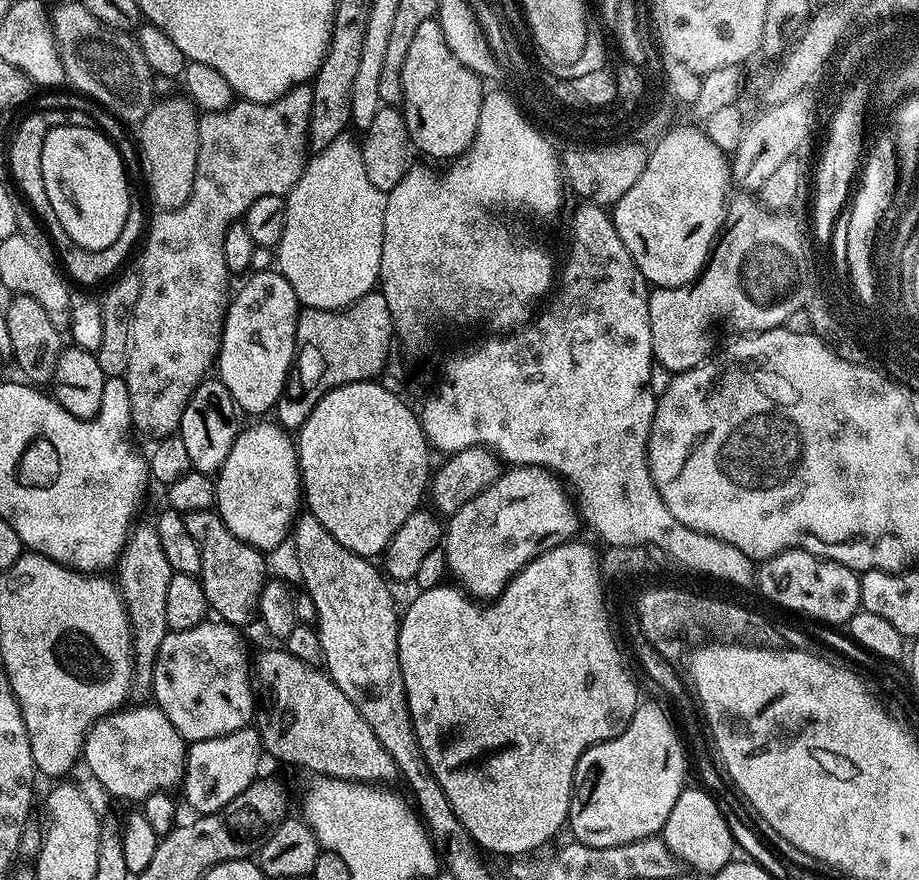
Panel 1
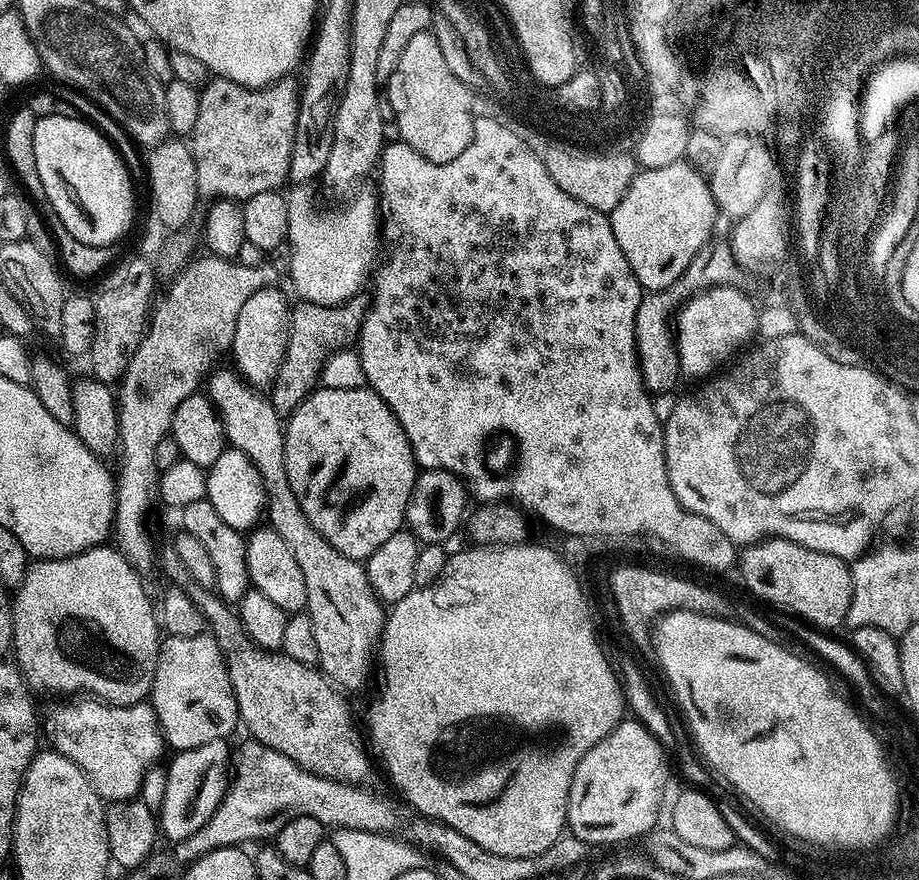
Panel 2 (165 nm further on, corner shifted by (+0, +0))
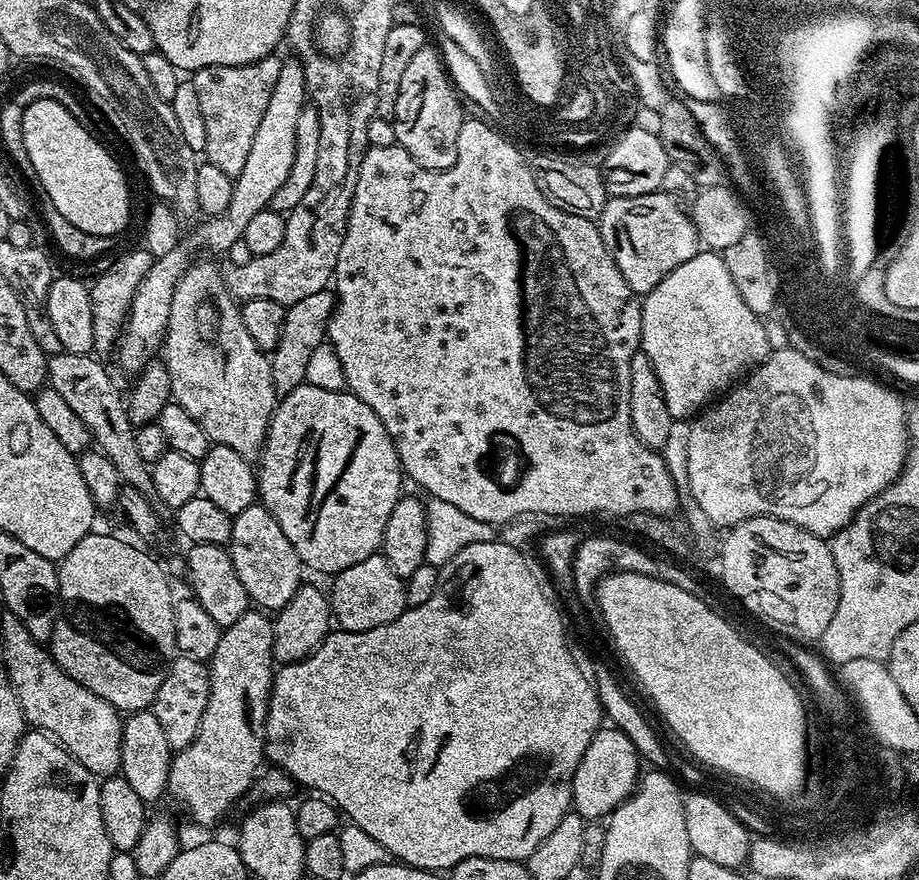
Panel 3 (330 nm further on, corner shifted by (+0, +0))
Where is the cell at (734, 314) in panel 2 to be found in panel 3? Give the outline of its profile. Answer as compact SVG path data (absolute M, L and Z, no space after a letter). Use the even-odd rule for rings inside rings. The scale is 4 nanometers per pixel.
M716 250L697 252L690 262L682 262L678 270L662 278L662 282L643 297L640 347L658 374L673 420L695 417L709 401L731 389L745 373L763 364L770 355L764 320L742 302L742 294L738 294L738 286L734 286L734 278L730 270L726 270L723 255Z

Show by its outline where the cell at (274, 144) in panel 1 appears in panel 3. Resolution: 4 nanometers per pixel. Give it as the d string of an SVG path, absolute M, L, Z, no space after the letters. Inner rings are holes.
M273 54L242 66L206 66L191 73L190 81L198 94L199 109L206 122L206 146L203 155L207 163L218 166L222 174L236 177L250 155L254 134L262 123L262 114L270 102L270 94L278 83L282 59Z

